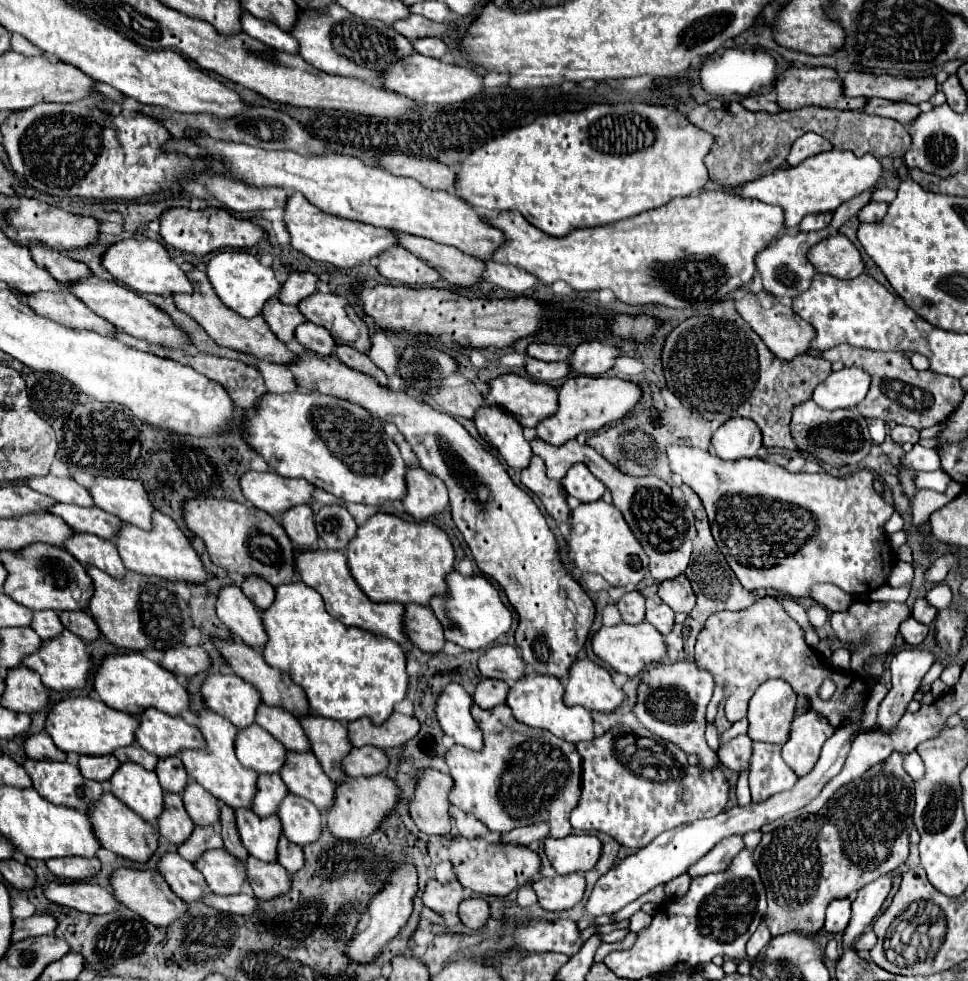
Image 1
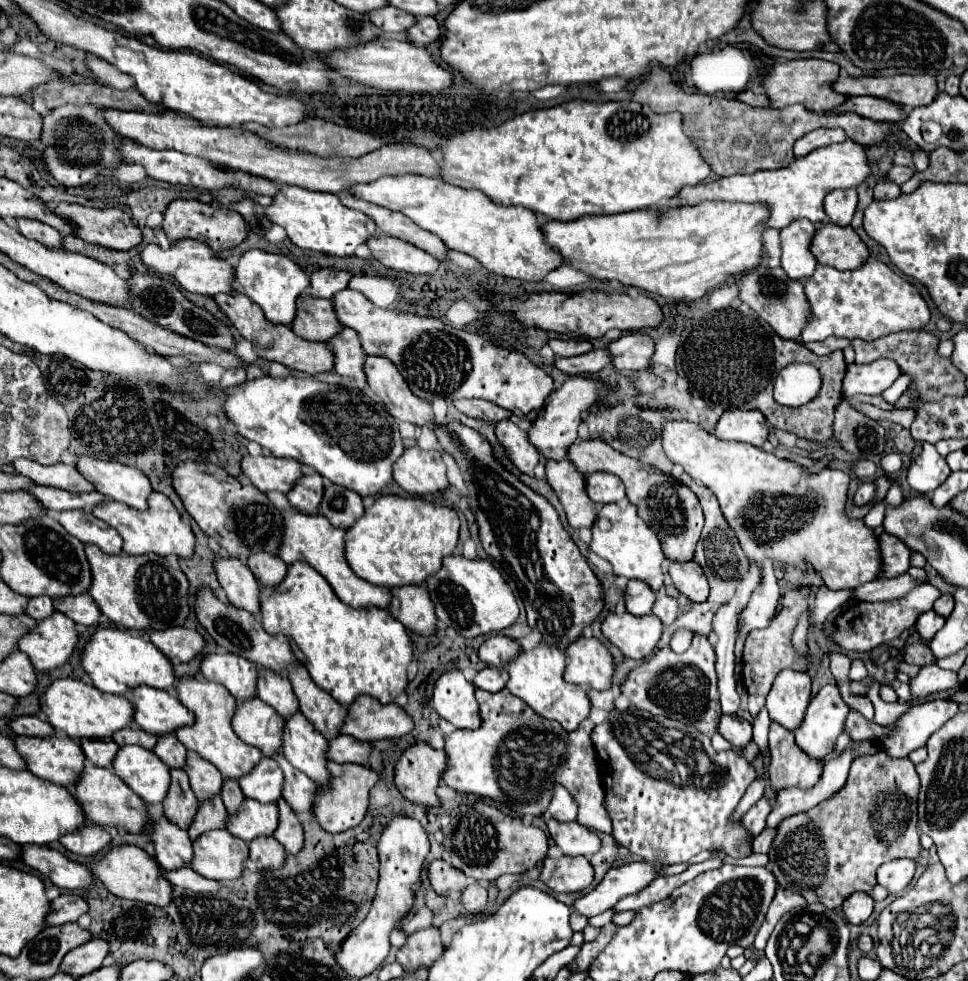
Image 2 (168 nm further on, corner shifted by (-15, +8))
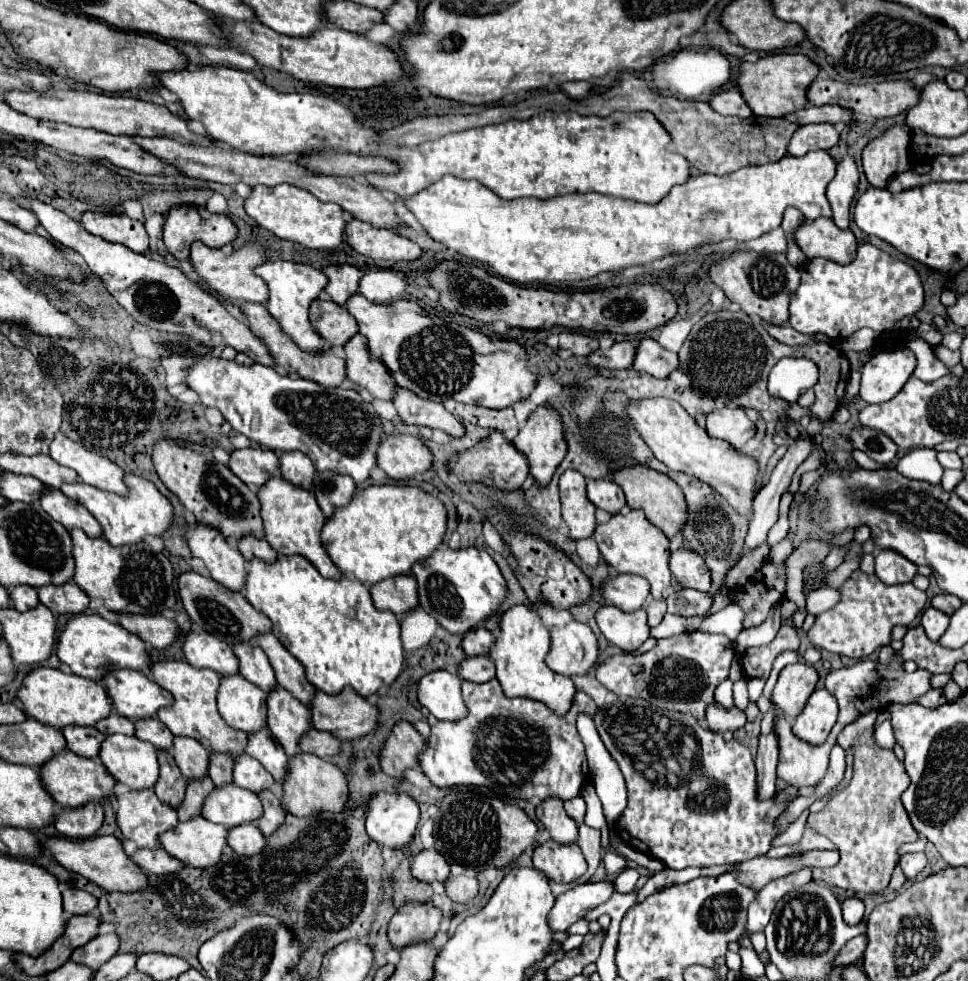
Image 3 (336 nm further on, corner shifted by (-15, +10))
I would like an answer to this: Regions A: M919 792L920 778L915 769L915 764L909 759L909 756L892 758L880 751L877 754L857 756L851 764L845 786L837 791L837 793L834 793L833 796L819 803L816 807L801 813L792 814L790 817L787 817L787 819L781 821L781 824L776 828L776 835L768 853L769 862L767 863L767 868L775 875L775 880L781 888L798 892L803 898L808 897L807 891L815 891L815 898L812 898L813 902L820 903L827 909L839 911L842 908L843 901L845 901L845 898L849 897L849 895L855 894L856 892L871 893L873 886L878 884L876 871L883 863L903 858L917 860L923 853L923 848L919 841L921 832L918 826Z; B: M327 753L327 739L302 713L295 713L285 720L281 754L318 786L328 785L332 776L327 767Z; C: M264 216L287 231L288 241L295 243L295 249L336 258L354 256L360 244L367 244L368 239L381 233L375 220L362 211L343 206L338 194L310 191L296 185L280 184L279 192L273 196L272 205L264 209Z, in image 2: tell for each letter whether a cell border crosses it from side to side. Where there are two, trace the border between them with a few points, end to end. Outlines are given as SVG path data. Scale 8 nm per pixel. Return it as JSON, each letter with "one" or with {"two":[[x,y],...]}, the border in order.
{"A":"one","B":"one","C":"one"}

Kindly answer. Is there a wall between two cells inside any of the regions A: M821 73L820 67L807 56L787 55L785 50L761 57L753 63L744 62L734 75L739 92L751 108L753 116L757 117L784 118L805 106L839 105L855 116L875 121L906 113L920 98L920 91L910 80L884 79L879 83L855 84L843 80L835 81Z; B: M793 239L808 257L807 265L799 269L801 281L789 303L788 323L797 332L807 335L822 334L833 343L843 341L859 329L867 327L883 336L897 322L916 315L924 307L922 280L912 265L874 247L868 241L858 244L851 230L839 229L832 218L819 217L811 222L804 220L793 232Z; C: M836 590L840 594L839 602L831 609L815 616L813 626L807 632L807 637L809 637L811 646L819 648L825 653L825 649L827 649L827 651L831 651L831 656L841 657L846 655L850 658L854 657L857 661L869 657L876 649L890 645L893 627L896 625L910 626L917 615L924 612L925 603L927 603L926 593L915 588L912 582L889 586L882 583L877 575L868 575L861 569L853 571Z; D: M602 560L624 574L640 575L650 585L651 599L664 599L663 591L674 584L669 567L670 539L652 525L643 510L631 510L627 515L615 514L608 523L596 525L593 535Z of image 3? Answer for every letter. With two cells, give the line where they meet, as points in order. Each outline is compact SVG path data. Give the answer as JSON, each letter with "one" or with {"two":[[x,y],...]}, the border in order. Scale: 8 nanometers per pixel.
{"A":{"two":[[821,74],[810,83],[805,91],[808,105]]},"B":{"two":[[858,244],[854,256],[849,262],[841,263],[822,257],[808,259]]},"C":"one","D":"one"}

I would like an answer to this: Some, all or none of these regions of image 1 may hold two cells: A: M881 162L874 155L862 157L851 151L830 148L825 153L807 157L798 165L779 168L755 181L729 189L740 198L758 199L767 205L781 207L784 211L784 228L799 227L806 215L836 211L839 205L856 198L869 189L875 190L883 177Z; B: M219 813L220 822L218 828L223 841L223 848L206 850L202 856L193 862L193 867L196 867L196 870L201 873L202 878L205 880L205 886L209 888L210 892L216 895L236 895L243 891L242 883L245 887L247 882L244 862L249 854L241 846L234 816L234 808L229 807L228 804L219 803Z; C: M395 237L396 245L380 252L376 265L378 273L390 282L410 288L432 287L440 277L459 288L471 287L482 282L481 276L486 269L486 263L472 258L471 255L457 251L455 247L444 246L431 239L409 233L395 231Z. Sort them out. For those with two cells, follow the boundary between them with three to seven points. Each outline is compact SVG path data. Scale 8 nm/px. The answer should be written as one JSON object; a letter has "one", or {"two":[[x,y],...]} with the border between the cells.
{"A":"one","B":{"two":[[223,848],[233,854],[243,863]]},"C":{"two":[[396,244],[404,246],[415,256],[421,258],[440,276]]}}

